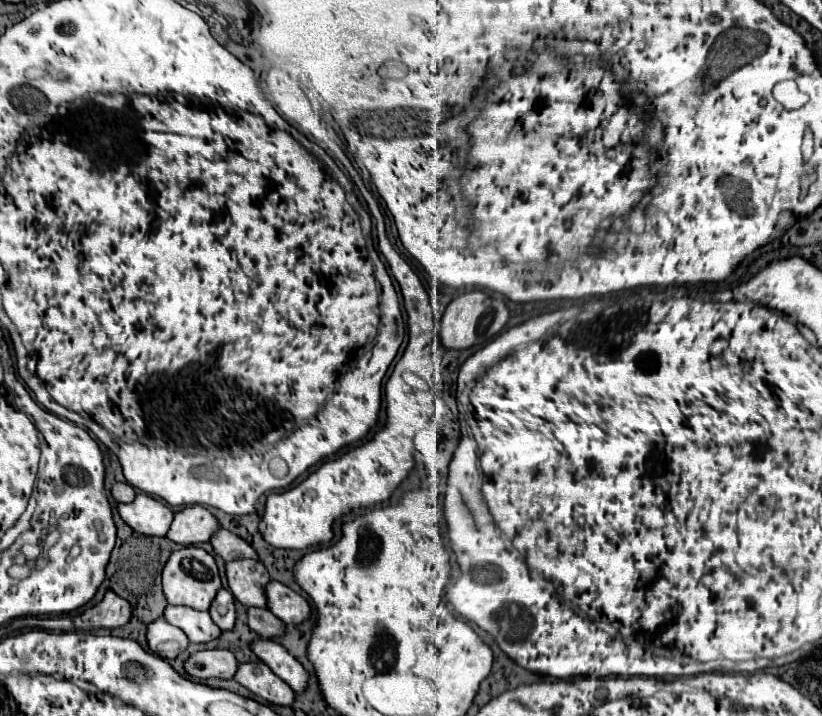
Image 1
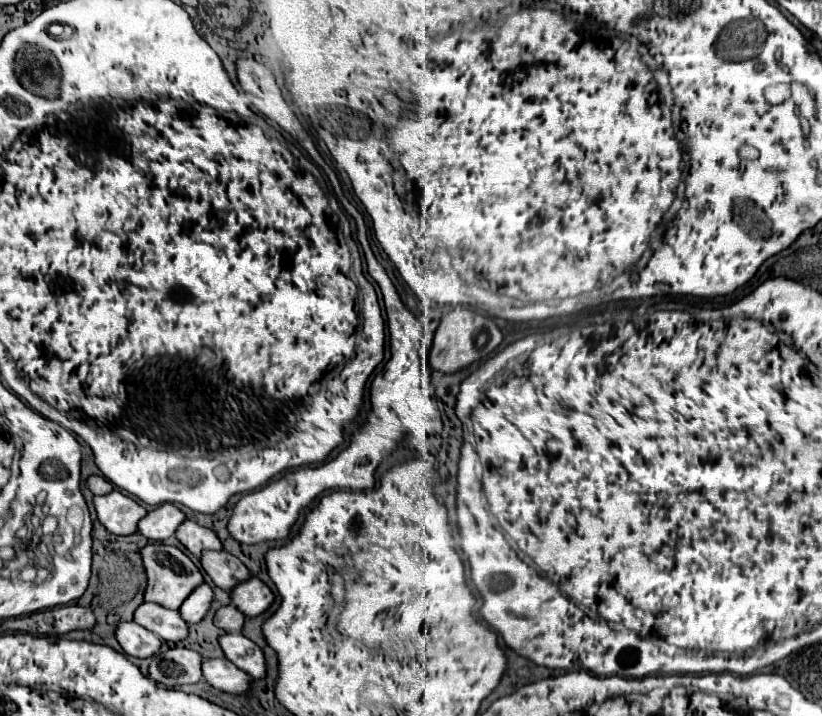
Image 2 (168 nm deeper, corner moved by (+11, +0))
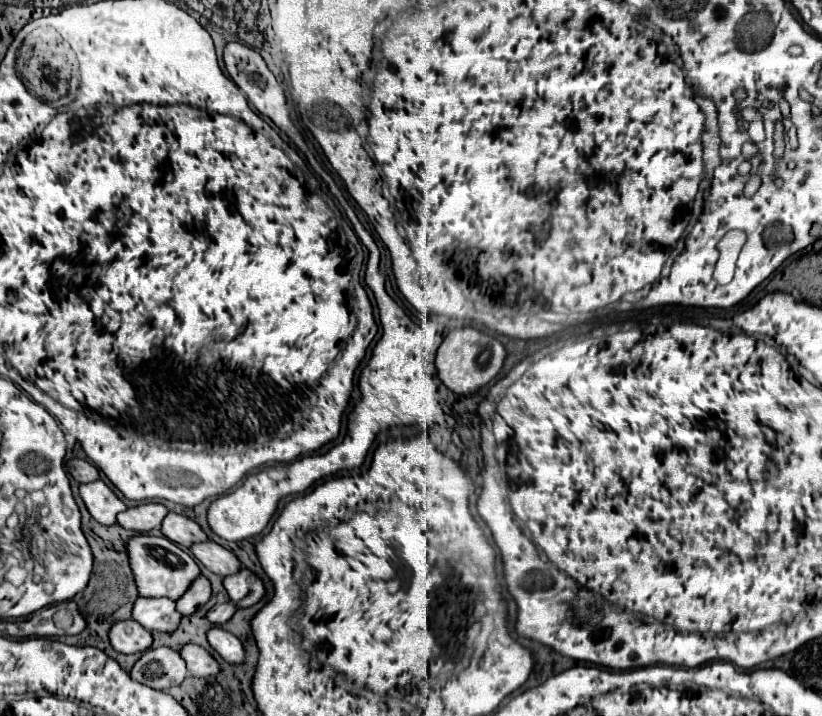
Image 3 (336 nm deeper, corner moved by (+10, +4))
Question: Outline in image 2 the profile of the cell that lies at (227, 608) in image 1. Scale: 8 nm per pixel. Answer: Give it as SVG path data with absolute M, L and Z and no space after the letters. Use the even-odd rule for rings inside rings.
M201 584L181 604L179 614L181 614L181 618L185 618L187 624L197 624L209 610L211 602L213 602L213 590L209 588L209 584Z

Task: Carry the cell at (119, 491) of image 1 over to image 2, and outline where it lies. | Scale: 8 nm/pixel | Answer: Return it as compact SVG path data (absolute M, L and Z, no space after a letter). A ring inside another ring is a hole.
M89 476L87 478L87 486L93 494L105 494L105 492L111 492L113 486L103 478L103 476Z

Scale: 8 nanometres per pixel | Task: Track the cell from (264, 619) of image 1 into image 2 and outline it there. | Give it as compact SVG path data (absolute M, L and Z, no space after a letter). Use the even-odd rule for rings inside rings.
M233 604L219 608L213 618L213 624L225 632L241 632L243 622L245 622L245 616Z

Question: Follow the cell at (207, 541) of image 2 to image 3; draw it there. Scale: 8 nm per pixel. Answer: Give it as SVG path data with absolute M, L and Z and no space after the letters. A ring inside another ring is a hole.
M170 512L164 522L162 522L162 532L166 538L170 538L172 542L184 546L184 548L190 548L192 544L196 542L204 542L208 540L206 532L202 530L202 526L198 522L194 522L192 518L188 516L182 516L182 514L176 514L176 512Z

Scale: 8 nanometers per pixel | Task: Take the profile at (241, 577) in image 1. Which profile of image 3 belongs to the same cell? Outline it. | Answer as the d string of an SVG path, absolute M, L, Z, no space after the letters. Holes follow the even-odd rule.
M208 540L208 542L200 542L200 544L194 544L192 548L192 554L214 574L226 578L226 576L232 576L240 570L240 560L230 552L226 550L224 546Z

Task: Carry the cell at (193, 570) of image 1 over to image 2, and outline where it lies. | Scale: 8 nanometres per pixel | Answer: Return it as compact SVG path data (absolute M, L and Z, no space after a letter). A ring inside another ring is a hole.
M161 542L147 544L141 550L141 560L147 574L147 588L145 588L145 602L155 602L165 608L177 610L183 600L203 582L199 568L175 546L165 546Z

